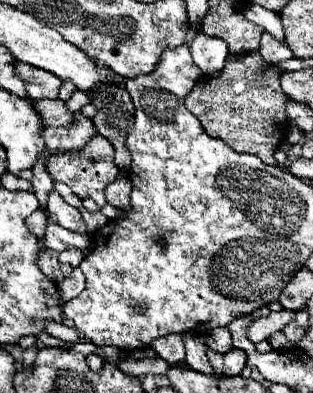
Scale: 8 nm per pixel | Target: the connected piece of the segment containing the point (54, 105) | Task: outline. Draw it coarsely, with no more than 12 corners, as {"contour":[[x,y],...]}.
{"contour":[[37,100],[39,116],[47,126],[71,124],[73,112],[63,100]]}

